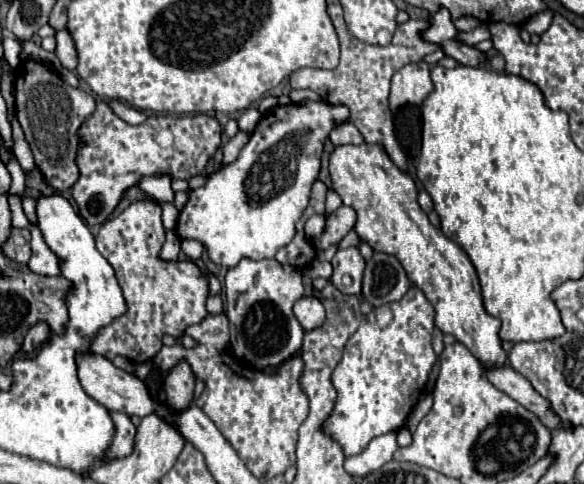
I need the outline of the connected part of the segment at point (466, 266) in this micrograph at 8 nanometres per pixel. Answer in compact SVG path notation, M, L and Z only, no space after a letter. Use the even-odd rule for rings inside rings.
M381 144L335 148L329 158L329 174L333 190L341 196L343 204L357 212L353 230L359 240L367 242L375 252L397 256L411 284L421 288L425 298L433 304L435 326L443 334L453 334L481 364L505 364L507 354L503 352L497 336L501 320L489 316L483 308L479 278L469 256L461 246L435 228L417 204L417 188L413 178L393 164Z

